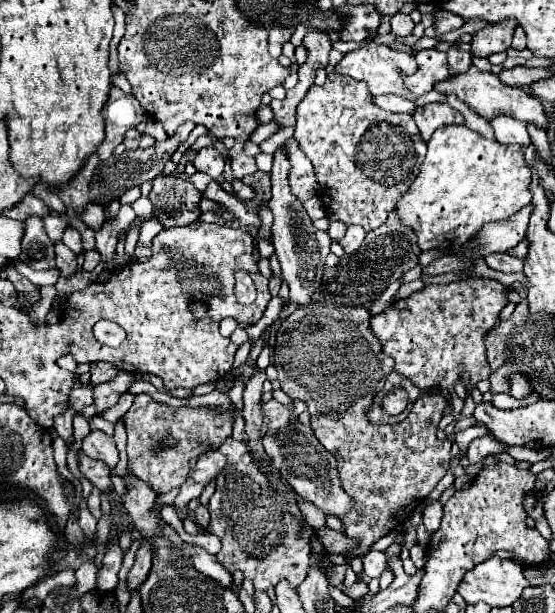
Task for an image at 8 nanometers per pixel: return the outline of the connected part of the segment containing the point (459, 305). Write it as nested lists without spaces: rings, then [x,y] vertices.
[[[469,278],[445,286],[425,286],[419,292],[413,292],[405,300],[393,302],[385,312],[371,318],[371,328],[375,336],[379,338],[383,352],[395,360],[395,372],[409,378],[419,390],[427,388],[441,388],[441,390],[453,390],[457,382],[467,380],[467,396],[477,388],[481,380],[489,376],[489,362],[487,362],[487,350],[485,350],[485,338],[487,332],[497,324],[499,312],[507,304],[507,294],[517,292],[513,286],[505,286],[497,280],[489,278]]]

